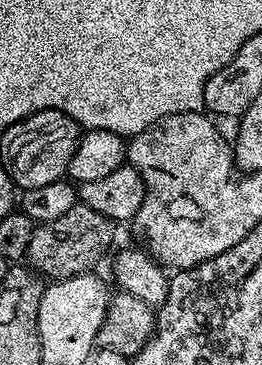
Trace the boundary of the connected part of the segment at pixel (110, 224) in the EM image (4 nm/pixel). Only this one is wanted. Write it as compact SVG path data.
M76 203L74 207L62 218L54 218L54 222L37 224L34 230L34 238L30 238L30 246L26 257L27 267L41 277L55 282L82 276L93 271L92 268L104 255L109 255L108 247L112 244L116 232L114 222L98 210L90 210L90 206Z

